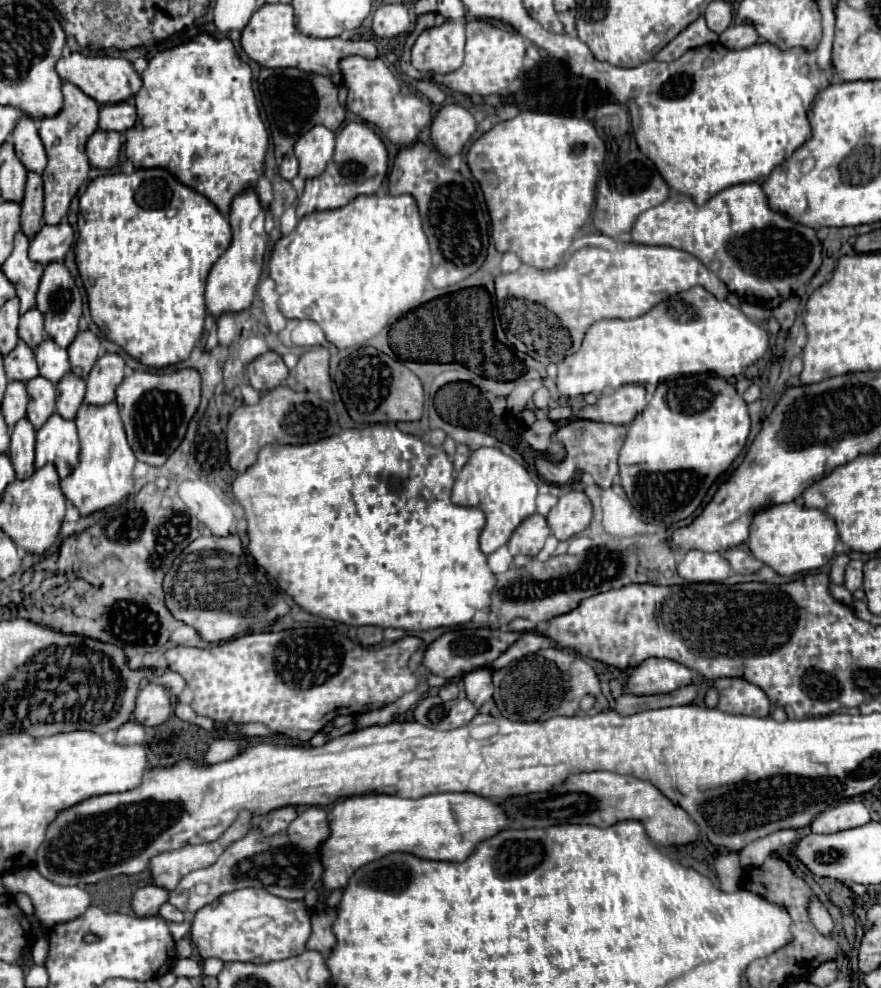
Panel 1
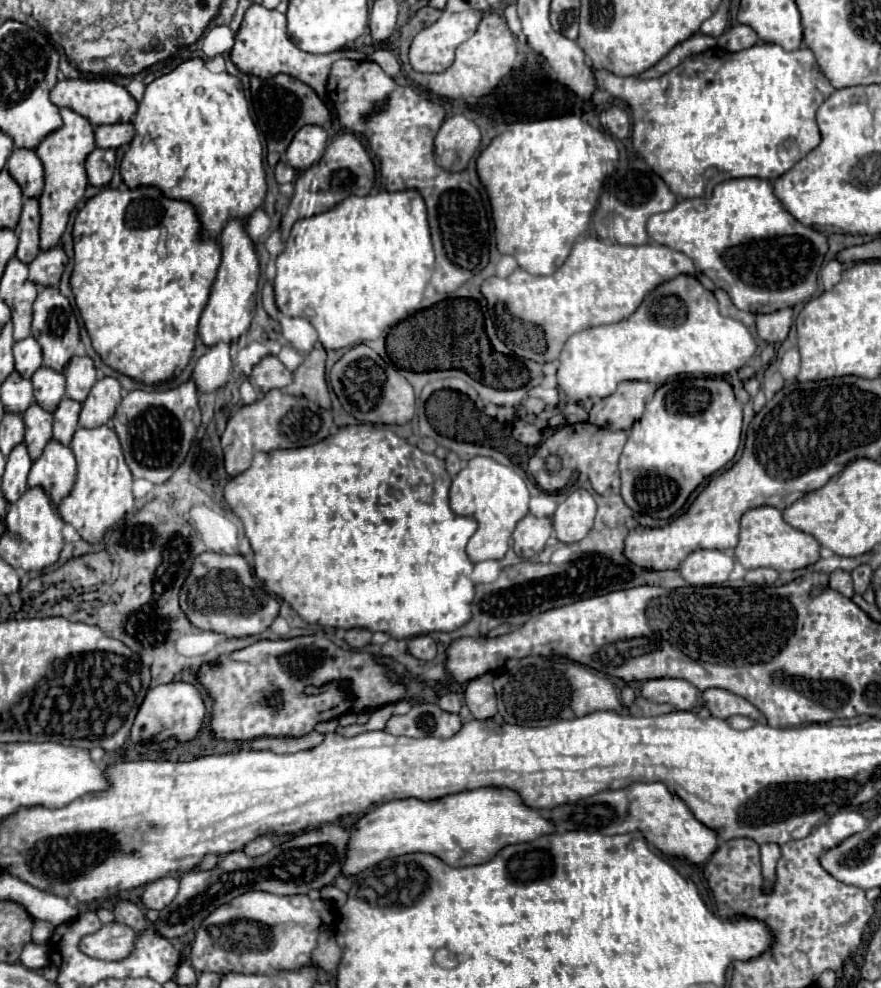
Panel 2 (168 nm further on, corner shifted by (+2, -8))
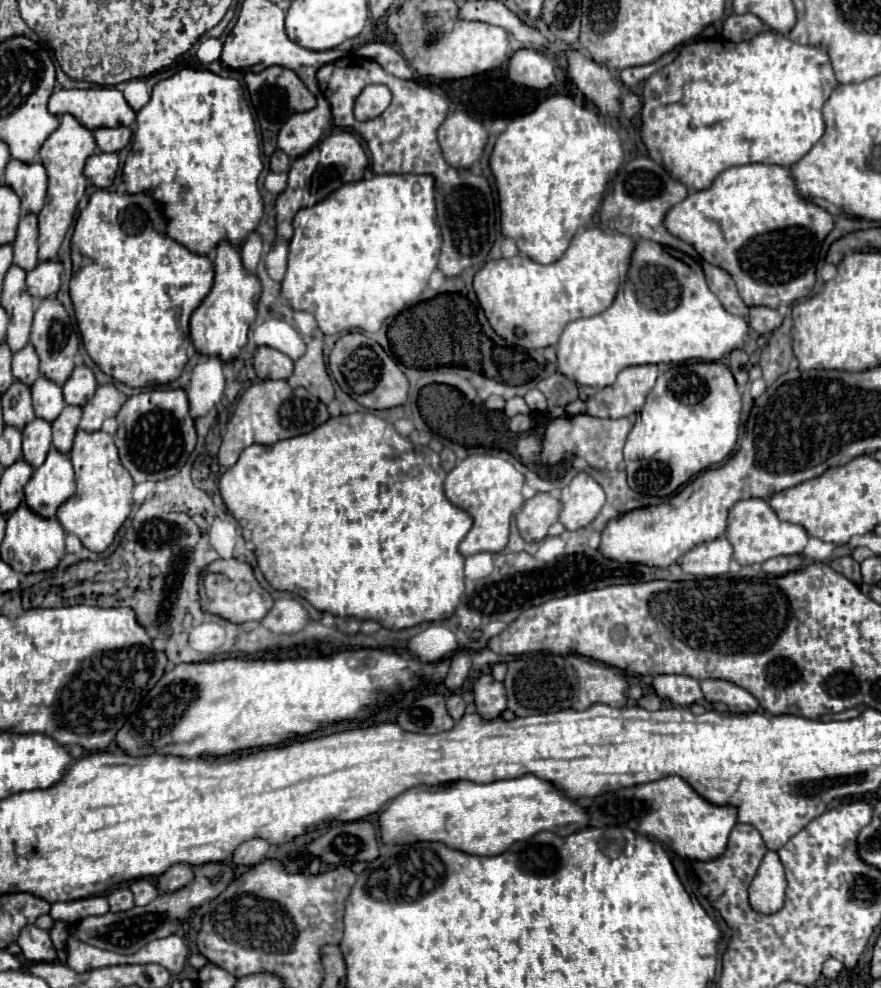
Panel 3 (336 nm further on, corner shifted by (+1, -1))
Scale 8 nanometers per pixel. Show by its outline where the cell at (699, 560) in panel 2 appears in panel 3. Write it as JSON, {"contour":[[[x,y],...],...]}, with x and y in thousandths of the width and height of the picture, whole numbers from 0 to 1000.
{"contour":[[[817,543],[808,549],[799,549],[779,559],[772,573],[779,581],[813,585],[826,579],[829,567],[831,567],[831,551],[822,543]]]}

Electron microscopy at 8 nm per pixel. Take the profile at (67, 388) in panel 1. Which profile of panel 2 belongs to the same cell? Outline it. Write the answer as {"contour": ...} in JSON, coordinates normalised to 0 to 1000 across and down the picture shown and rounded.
{"contour":[[[76,402],[69,404],[69,408],[60,416],[60,442],[67,448],[78,450],[78,444],[83,442],[83,436],[87,434],[90,416],[92,416],[92,408]]]}

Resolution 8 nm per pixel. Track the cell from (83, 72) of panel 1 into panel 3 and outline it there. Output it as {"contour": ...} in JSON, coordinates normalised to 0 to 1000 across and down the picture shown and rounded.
{"contour":[[[100,89],[100,91],[66,91],[57,97],[54,111],[61,117],[82,115],[95,130],[109,132],[109,130],[132,130],[132,128],[148,128],[152,126],[154,113],[145,107],[138,93],[132,89]]]}

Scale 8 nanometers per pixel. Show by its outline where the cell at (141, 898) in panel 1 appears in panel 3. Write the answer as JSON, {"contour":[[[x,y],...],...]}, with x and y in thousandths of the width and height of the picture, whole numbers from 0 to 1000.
{"contour":[[[198,874],[179,889],[179,899],[184,903],[198,903],[213,897],[220,891],[220,881],[216,874]]]}

